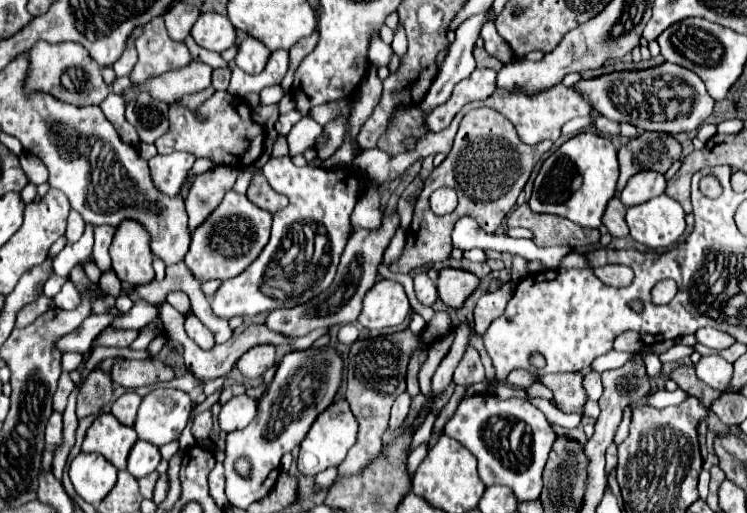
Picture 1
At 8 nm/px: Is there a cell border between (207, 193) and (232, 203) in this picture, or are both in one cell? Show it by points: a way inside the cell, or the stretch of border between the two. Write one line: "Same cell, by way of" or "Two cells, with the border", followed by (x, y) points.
Two cells, with the border (191, 234), (219, 207), (225, 194), (233, 189)

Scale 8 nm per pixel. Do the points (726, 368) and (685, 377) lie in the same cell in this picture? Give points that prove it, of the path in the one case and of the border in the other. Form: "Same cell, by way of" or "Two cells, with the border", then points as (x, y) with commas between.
Two cells, with the border (694, 366), (694, 371), (696, 372), (697, 378), (699, 378), (699, 380), (702, 381)

